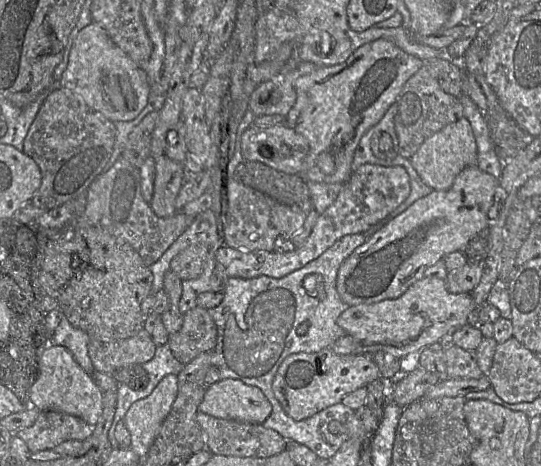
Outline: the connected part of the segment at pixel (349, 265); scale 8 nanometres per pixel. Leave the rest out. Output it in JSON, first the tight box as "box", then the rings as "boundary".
{"box":[336,164,501,307],"boundary":[[[477,164],[465,167],[455,177],[452,186],[448,190],[432,190],[432,192],[426,195],[425,197],[416,200],[406,210],[404,210],[402,213],[391,219],[380,230],[378,230],[371,236],[368,236],[367,241],[361,246],[357,247],[353,251],[353,253],[343,261],[343,263],[339,268],[337,281],[336,281],[336,288],[340,298],[350,307],[359,304],[377,303],[383,300],[396,299],[400,297],[412,284],[424,278],[425,270],[428,267],[442,260],[443,257],[446,256],[447,254],[450,254],[455,251],[463,251],[463,248],[474,236],[479,234],[482,230],[488,228],[491,225],[491,220],[495,220],[498,217],[500,206],[501,206],[501,191],[500,191],[499,179],[480,170]]]}

